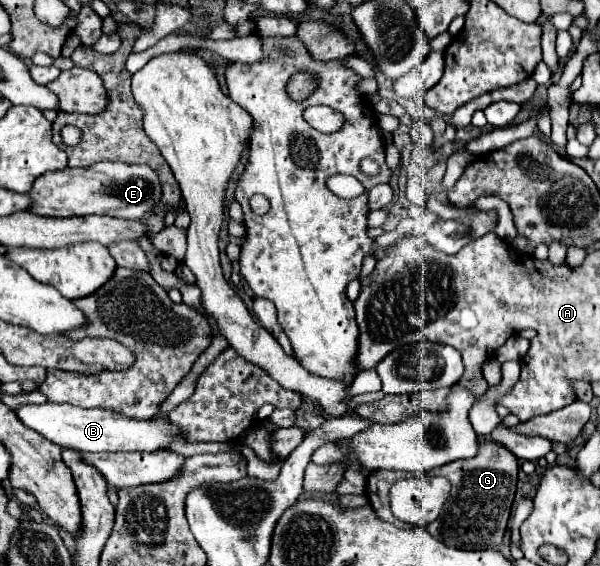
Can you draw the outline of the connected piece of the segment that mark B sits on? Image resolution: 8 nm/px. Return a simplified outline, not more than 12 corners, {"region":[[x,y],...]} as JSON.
{"region":[[22,404],[18,420],[80,452],[170,448],[180,430],[112,410]]}

